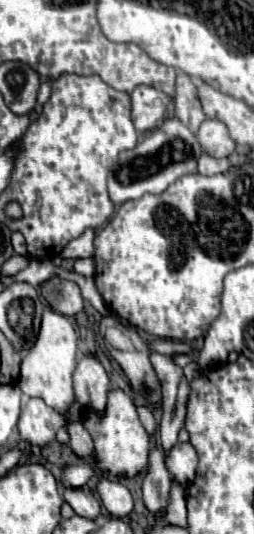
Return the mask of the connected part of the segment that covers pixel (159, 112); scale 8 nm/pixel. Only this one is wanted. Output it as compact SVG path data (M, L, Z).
M140 85L130 93L130 97L132 97L132 121L140 133L154 129L164 119L164 111L170 97L160 89Z

